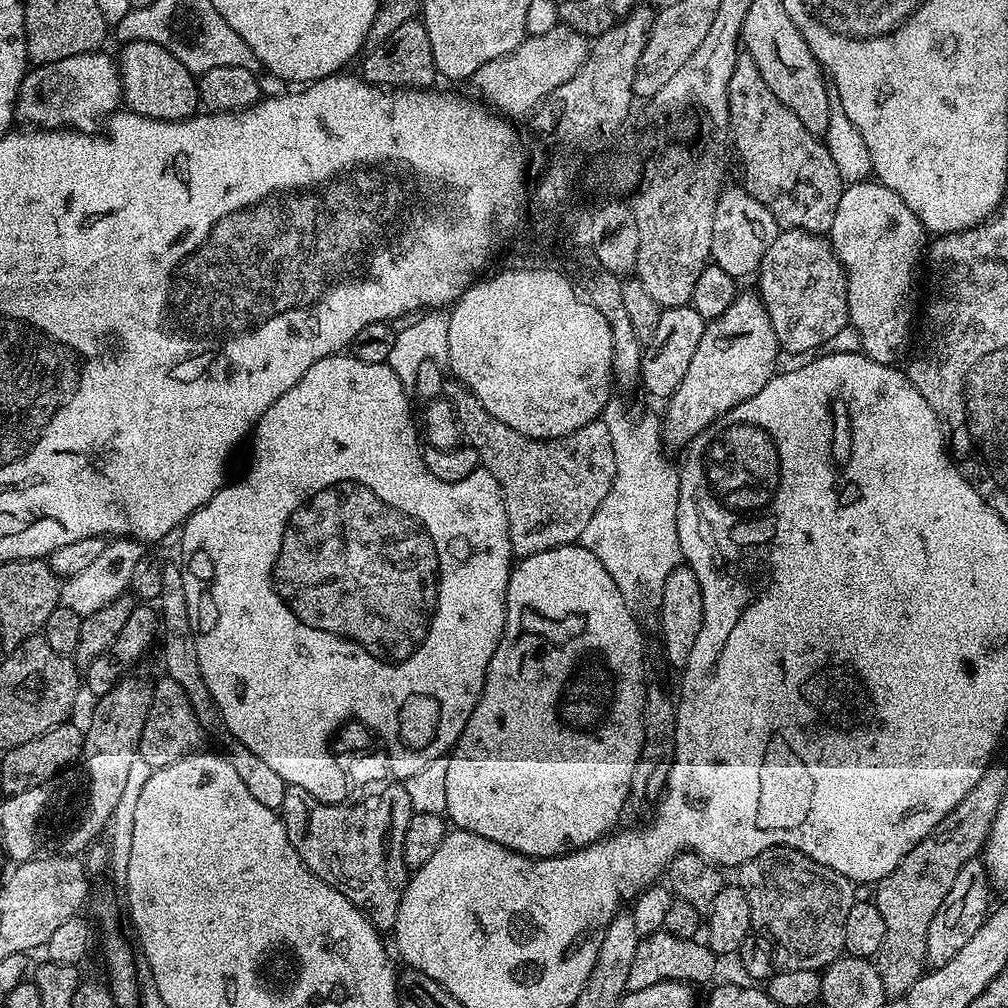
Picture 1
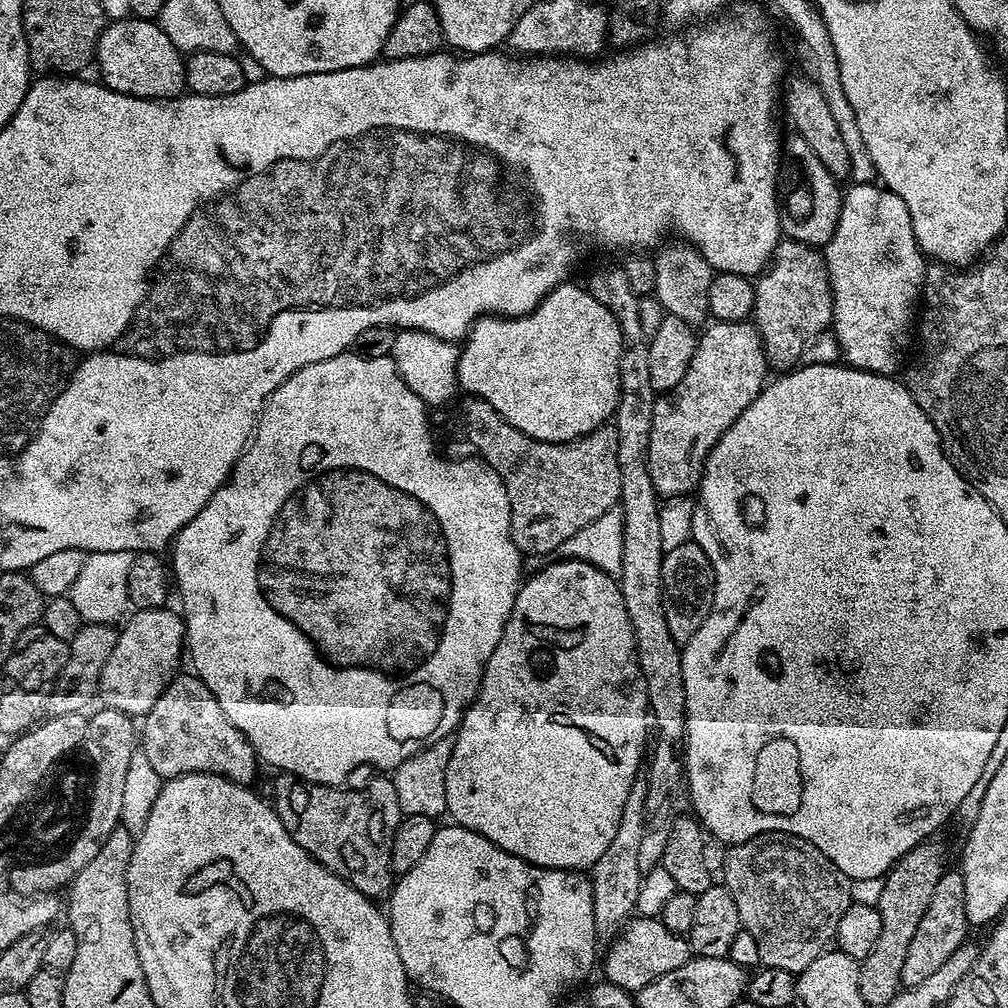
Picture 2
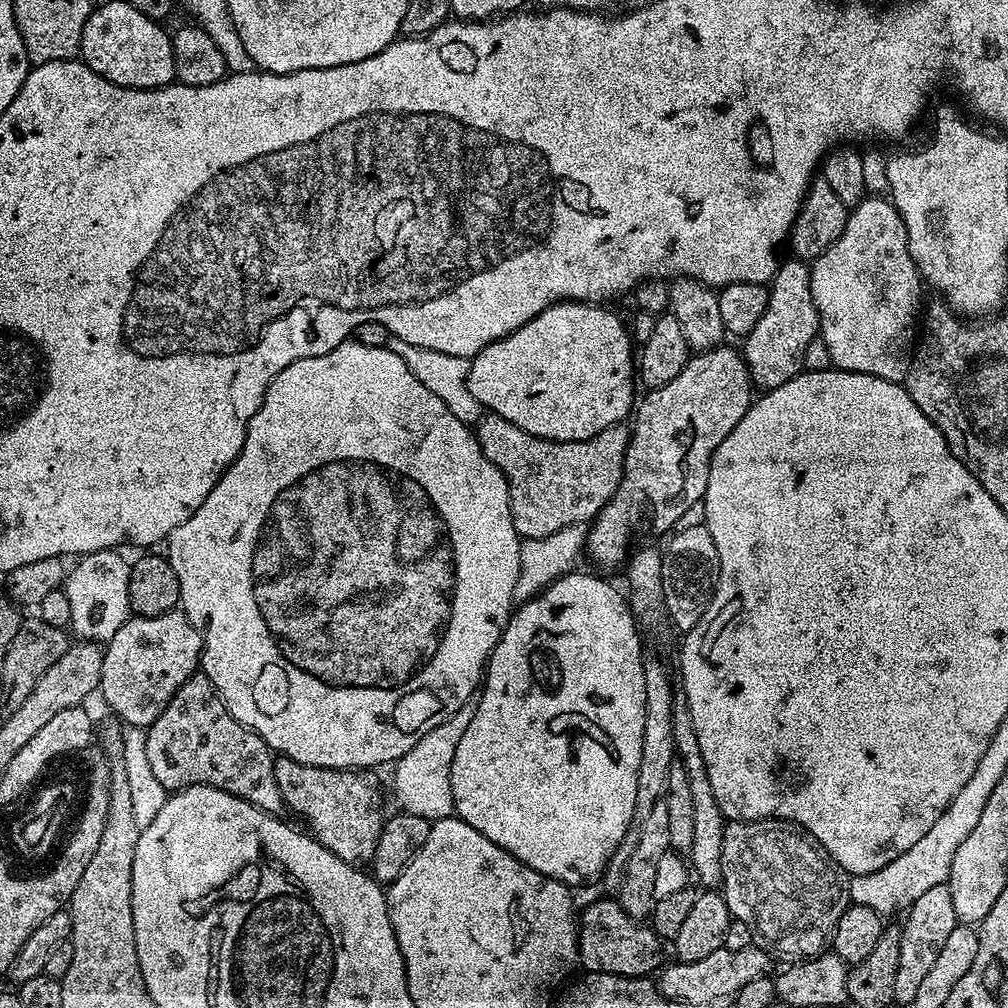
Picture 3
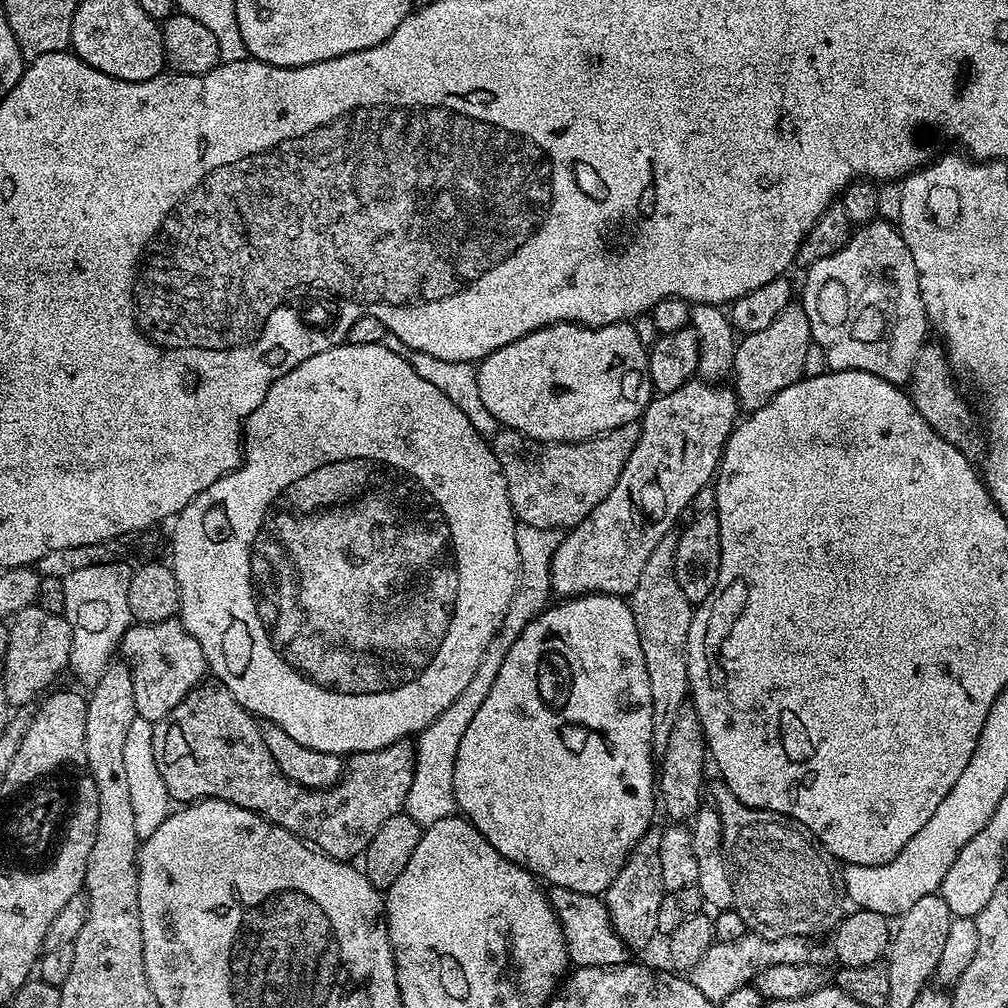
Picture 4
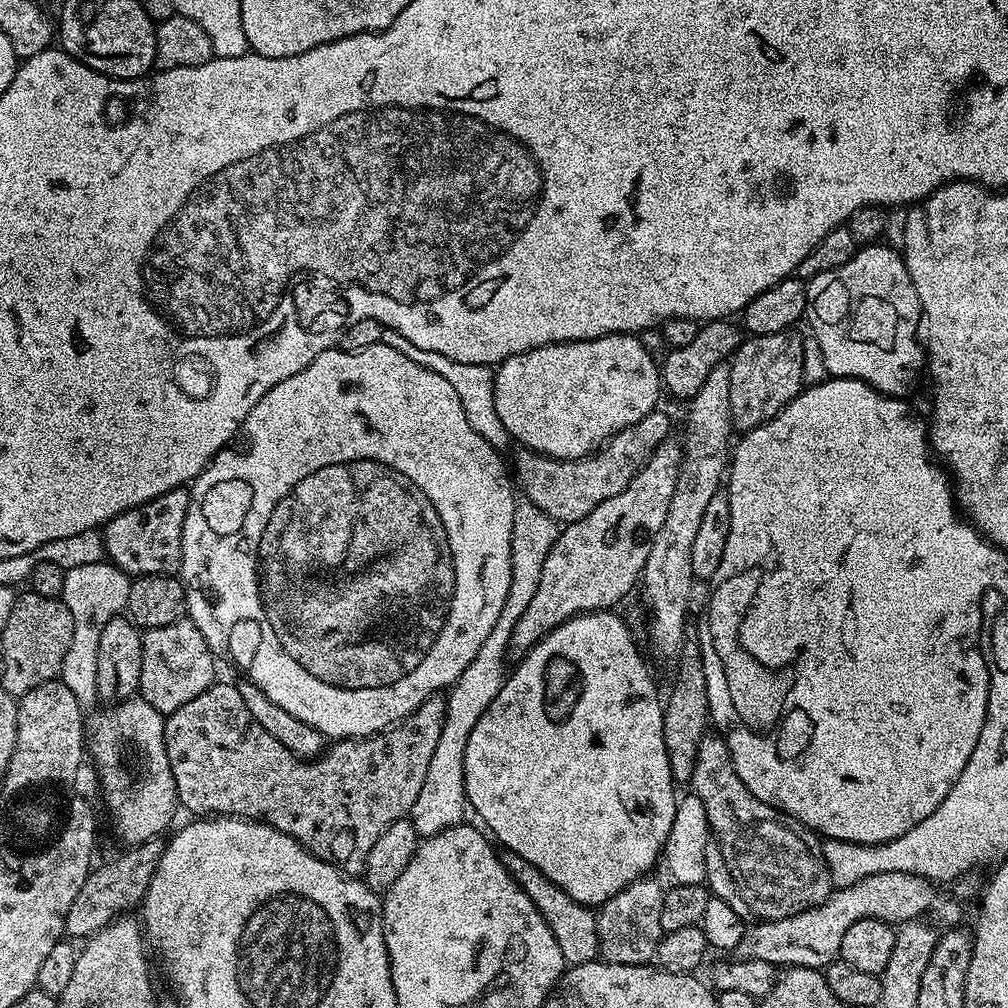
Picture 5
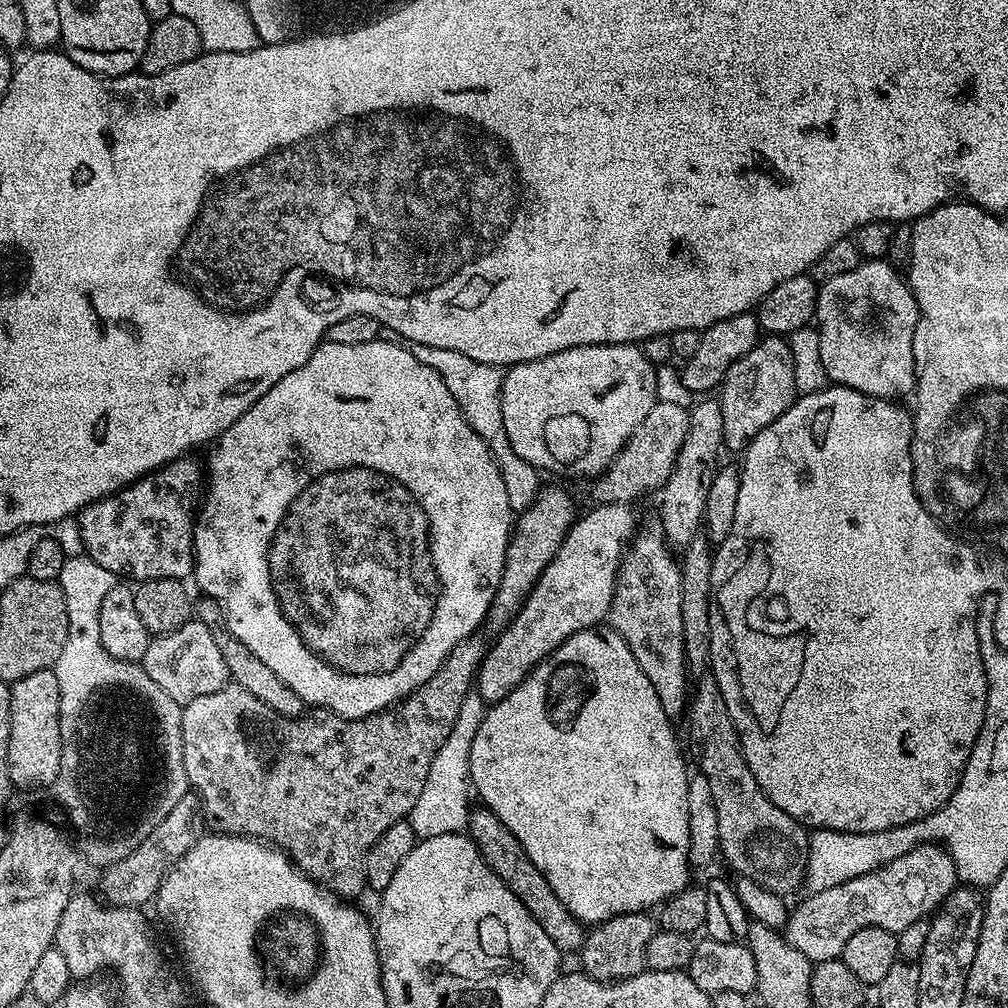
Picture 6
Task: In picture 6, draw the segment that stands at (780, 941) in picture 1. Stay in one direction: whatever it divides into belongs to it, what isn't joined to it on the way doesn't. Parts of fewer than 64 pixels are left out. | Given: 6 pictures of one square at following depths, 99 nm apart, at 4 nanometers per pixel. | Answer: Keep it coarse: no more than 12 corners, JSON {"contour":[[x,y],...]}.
{"contour":[[711,674],[686,710],[718,810],[719,855],[785,898],[809,829],[778,810],[740,749]]}

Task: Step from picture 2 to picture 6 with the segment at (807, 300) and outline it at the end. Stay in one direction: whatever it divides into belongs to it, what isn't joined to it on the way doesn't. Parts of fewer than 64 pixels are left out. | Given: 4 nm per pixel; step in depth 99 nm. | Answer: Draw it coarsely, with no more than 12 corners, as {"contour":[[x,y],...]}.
{"contour":[[765,335],[718,389],[743,453],[798,399],[787,339]]}

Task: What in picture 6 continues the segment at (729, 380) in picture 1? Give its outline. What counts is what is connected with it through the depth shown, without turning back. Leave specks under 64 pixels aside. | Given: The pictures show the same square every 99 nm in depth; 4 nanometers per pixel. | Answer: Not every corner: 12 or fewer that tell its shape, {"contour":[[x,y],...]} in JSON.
{"contour":[[597,503],[566,534],[474,682],[510,694],[563,640],[605,623],[628,504]]}

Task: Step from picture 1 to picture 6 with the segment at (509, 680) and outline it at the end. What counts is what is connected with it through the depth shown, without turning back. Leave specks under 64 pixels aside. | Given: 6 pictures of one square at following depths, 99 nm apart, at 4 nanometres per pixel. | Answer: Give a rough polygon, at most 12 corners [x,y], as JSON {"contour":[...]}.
{"contour":[[612,627],[485,711],[470,784],[585,926],[689,887],[684,765]]}

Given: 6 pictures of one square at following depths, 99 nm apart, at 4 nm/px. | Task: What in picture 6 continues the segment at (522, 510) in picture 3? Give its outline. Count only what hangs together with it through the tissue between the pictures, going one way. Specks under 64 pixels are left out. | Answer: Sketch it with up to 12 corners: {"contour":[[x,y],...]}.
{"contour":[[661,399],[630,434],[593,501],[628,504],[664,487],[689,409]]}

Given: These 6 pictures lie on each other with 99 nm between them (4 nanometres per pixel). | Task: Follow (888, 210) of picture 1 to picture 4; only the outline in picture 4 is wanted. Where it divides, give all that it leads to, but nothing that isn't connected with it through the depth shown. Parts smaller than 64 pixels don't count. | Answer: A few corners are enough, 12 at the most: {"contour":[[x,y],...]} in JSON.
{"contour":[[899,227],[807,268],[833,372],[912,379],[930,325]]}

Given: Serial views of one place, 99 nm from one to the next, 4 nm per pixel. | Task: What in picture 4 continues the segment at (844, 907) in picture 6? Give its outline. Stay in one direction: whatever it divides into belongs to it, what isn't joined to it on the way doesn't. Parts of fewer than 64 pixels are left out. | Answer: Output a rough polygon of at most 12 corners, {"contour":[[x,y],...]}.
{"contour":[[802,936],[717,940],[690,979],[724,1000],[766,966],[806,964]]}

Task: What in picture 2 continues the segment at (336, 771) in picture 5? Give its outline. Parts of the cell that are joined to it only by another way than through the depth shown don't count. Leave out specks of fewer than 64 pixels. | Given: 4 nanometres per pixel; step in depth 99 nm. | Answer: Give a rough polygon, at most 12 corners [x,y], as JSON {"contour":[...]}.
{"contour":[[195,674],[142,718],[164,780],[205,772],[251,785],[254,746]]}

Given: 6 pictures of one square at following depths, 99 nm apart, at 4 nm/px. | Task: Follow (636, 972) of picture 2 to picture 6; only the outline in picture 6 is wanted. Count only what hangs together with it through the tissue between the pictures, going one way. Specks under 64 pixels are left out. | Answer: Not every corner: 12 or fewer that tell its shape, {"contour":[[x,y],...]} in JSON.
{"contour":[[490,809],[466,832],[486,866],[530,910],[561,954],[579,953],[585,925]]}

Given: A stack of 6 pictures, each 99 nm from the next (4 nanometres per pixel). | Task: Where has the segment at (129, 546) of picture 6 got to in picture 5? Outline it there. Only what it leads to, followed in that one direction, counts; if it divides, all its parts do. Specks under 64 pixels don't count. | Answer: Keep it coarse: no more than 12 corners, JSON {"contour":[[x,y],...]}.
{"contour":[[187,487],[109,520],[107,559],[132,578],[179,573]]}

